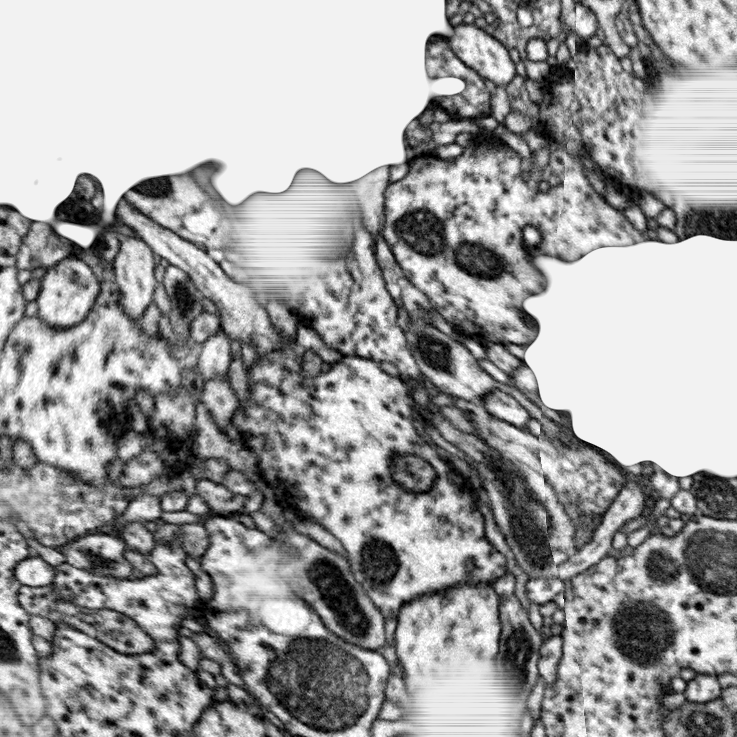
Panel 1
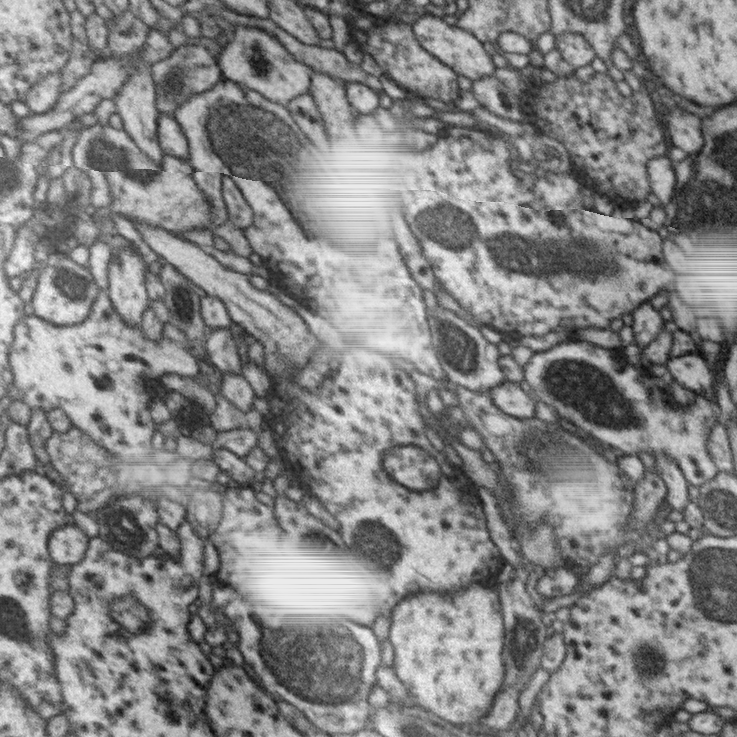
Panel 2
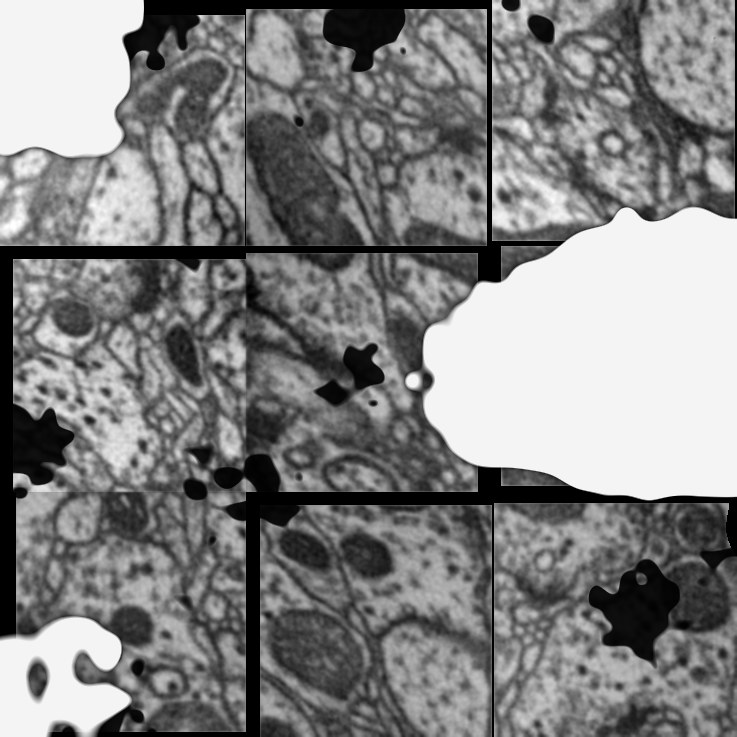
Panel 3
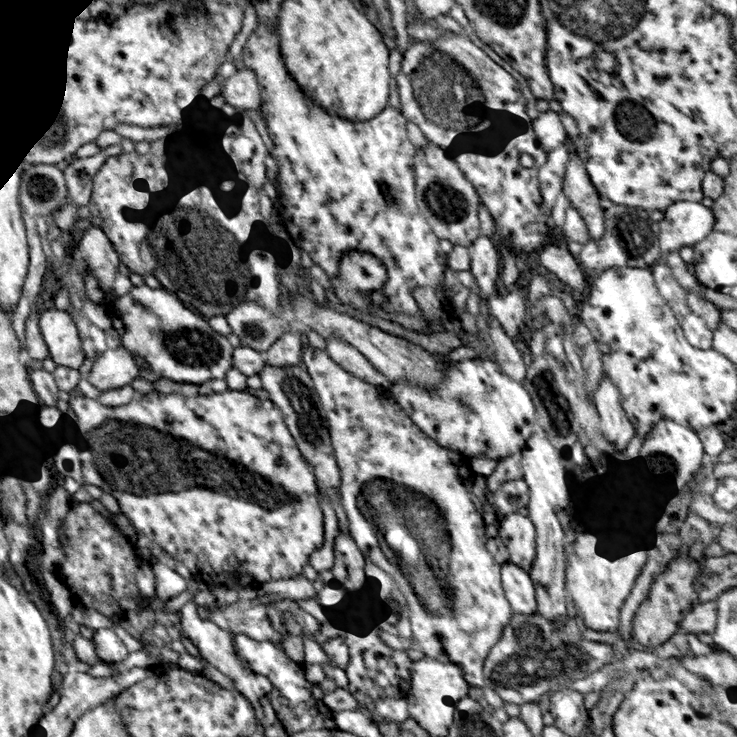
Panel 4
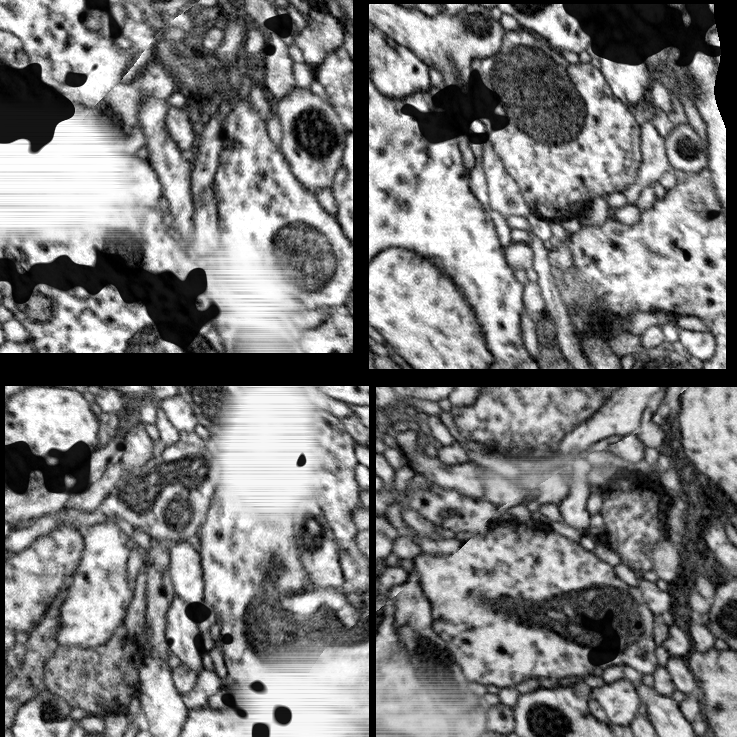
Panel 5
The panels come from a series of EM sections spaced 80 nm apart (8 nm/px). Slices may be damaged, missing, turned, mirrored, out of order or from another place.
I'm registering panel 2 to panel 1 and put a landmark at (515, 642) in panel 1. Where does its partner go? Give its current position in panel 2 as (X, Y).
(517, 637)

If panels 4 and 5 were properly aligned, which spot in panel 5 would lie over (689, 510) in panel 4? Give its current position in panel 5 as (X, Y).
(18, 666)

